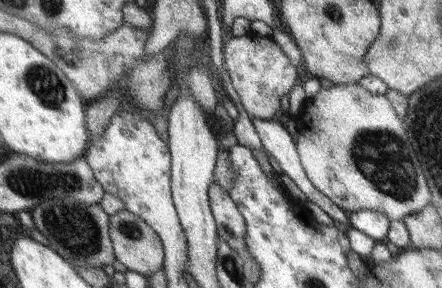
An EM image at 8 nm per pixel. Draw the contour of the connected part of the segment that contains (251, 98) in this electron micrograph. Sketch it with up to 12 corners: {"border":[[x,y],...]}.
{"border":[[249,31],[224,44],[249,117],[273,120],[297,83],[287,53]]}

